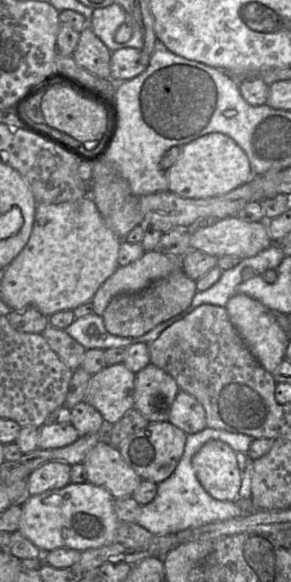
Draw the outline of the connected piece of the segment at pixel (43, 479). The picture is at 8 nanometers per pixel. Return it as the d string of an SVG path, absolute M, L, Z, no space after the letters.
M50 461L39 466L28 477L27 496L60 489L71 483L71 466L62 461Z

